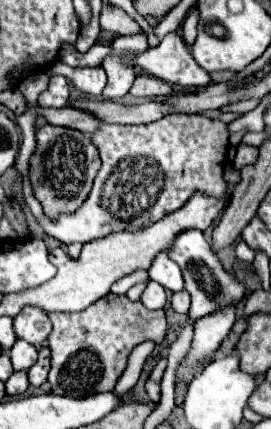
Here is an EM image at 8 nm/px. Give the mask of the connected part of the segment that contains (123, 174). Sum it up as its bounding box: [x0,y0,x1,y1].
[16,73,228,244]

